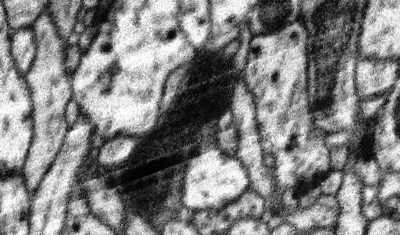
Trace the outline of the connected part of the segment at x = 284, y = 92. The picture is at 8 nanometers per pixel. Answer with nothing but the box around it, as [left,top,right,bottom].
[244,19,331,214]

